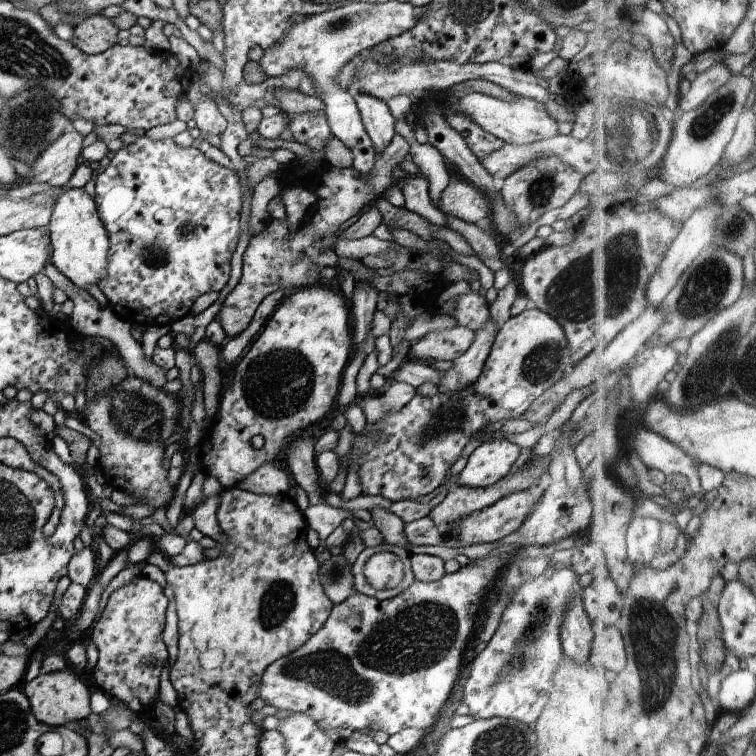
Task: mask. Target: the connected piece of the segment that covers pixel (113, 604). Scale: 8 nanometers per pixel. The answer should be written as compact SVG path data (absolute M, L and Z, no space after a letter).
M144 574L138 575L129 584L117 588L108 597L102 616L93 625L90 639L98 649L98 661L92 675L98 690L104 692L112 700L122 701L131 706L138 702L139 708L153 706L159 699L159 684L162 668L169 662L166 644L162 641L162 632L166 626L166 608L170 595L161 584Z

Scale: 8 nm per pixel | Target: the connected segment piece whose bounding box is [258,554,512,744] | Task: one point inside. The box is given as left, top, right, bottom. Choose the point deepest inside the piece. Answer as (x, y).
(389, 665)

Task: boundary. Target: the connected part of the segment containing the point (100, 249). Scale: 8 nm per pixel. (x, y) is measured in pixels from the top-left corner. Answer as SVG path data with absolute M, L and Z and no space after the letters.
M80 187L59 194L47 228L53 248L53 265L80 288L100 288L99 284L107 277L108 251L111 244L108 231L99 217L95 199Z

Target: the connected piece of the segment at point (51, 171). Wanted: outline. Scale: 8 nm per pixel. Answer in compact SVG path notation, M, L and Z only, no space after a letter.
M76 131L62 133L31 162L31 177L27 182L66 185L78 166L76 158L81 155L83 138Z

